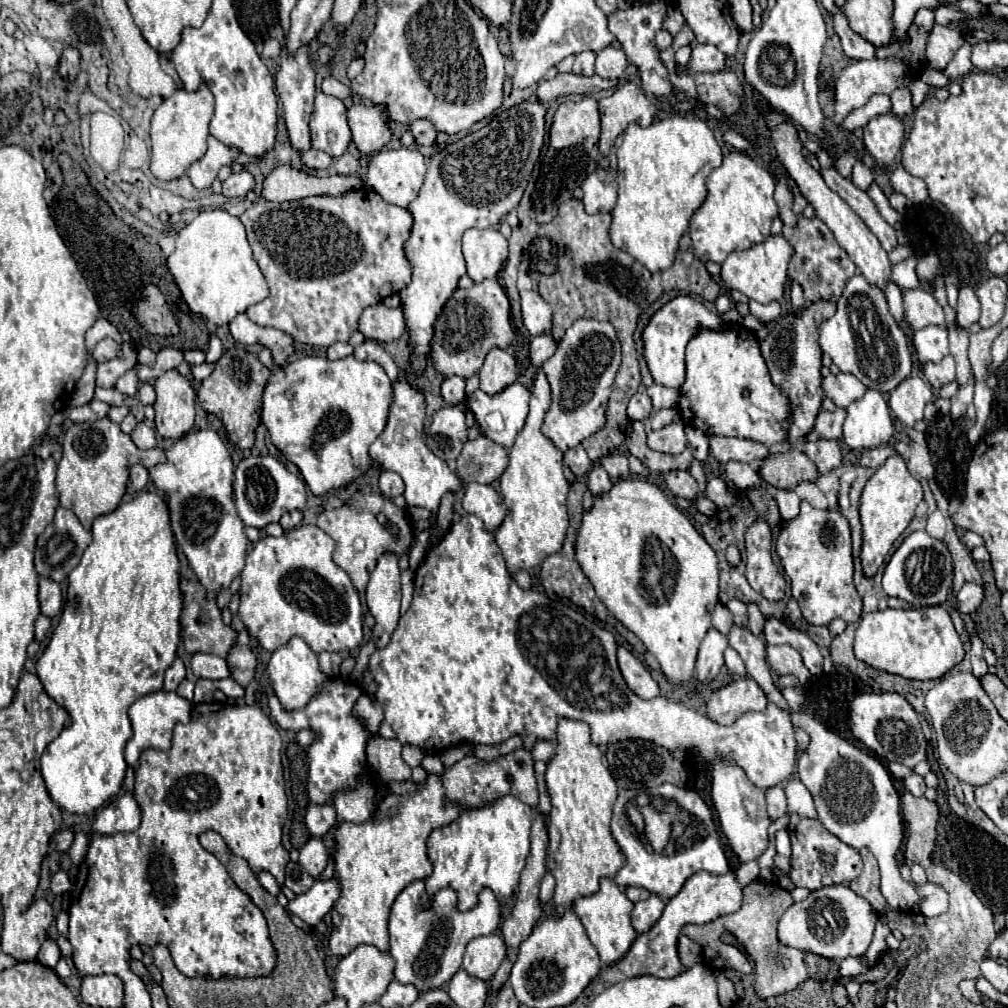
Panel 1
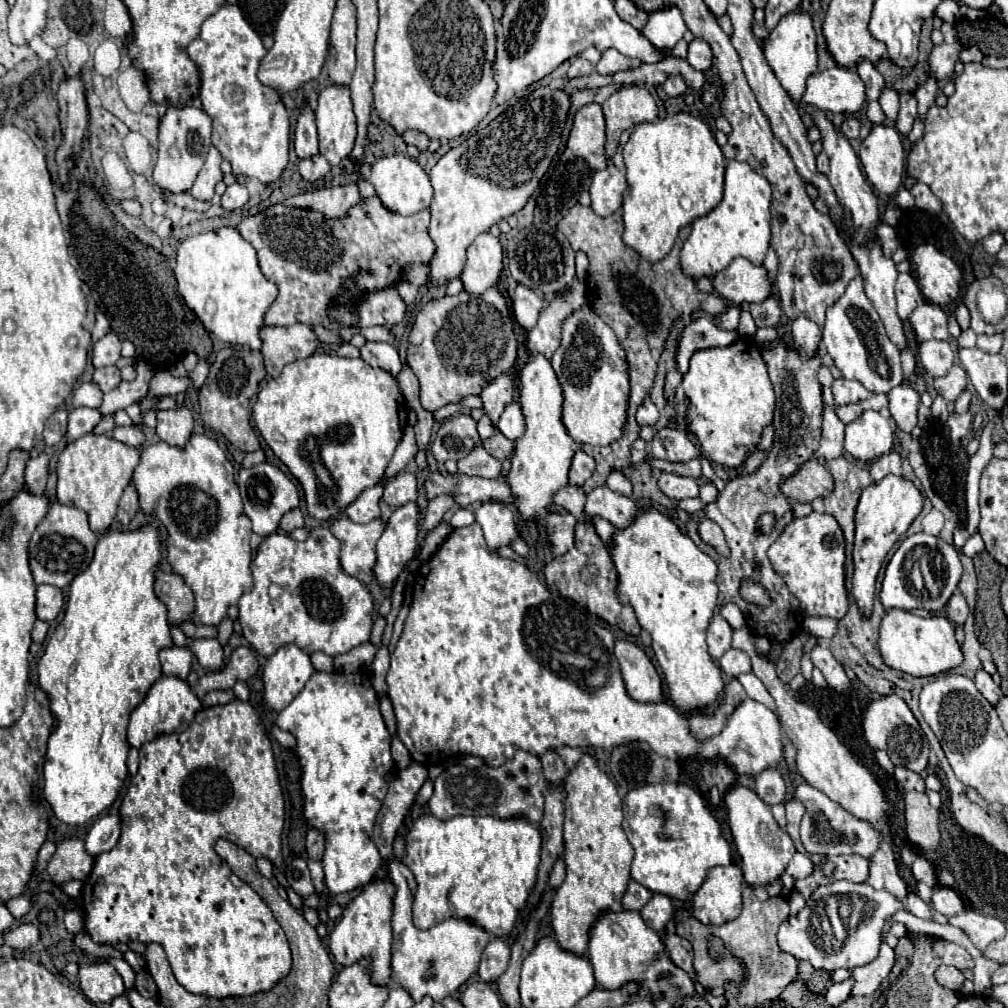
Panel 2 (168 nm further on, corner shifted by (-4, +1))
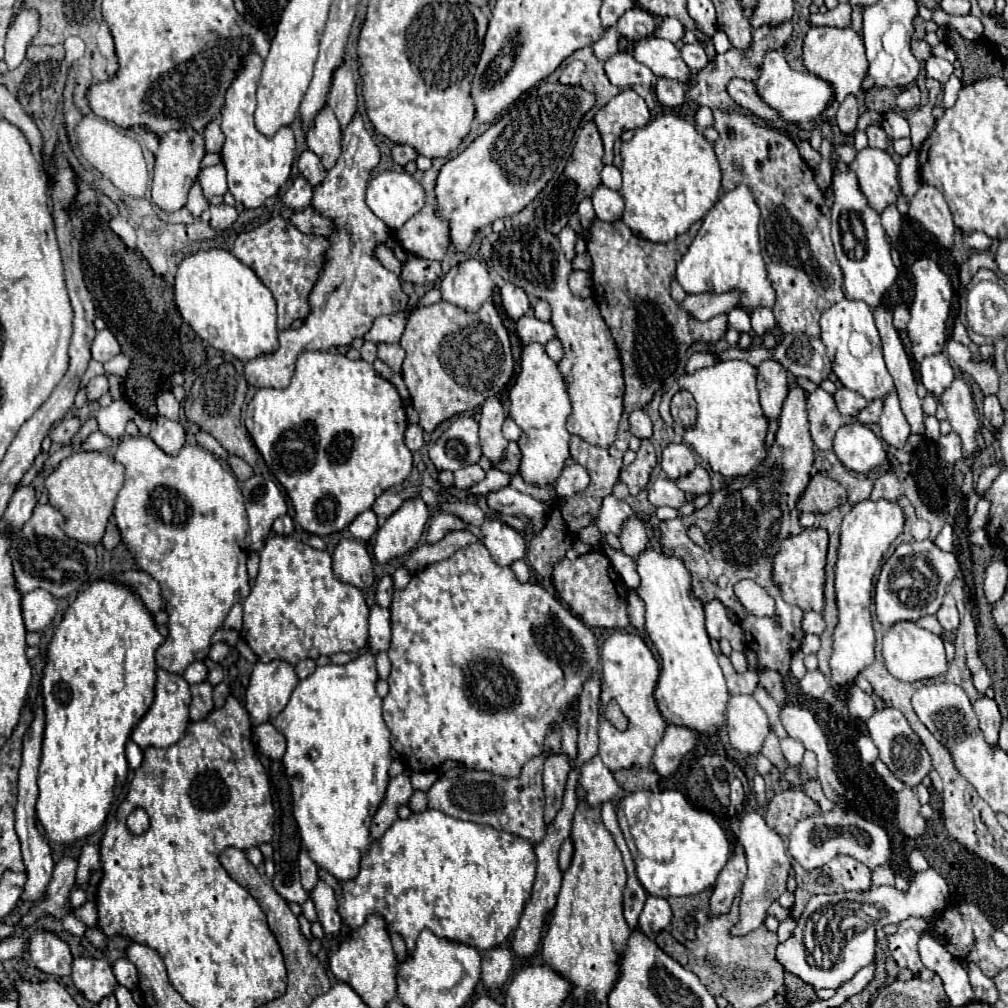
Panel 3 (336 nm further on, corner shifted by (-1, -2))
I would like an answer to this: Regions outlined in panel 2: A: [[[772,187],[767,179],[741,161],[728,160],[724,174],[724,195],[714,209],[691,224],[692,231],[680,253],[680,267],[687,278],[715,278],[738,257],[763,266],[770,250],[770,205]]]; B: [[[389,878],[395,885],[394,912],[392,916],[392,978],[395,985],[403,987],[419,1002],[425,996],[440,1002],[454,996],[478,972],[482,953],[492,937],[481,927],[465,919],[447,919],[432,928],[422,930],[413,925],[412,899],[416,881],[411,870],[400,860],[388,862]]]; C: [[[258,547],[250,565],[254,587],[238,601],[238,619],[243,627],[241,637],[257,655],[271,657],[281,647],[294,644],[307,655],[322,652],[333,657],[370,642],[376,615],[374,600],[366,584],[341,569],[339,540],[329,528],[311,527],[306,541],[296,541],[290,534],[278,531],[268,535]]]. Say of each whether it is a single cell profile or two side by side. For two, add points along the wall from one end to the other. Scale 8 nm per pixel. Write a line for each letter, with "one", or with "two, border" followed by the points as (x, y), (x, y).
A: one
B: one
C: one

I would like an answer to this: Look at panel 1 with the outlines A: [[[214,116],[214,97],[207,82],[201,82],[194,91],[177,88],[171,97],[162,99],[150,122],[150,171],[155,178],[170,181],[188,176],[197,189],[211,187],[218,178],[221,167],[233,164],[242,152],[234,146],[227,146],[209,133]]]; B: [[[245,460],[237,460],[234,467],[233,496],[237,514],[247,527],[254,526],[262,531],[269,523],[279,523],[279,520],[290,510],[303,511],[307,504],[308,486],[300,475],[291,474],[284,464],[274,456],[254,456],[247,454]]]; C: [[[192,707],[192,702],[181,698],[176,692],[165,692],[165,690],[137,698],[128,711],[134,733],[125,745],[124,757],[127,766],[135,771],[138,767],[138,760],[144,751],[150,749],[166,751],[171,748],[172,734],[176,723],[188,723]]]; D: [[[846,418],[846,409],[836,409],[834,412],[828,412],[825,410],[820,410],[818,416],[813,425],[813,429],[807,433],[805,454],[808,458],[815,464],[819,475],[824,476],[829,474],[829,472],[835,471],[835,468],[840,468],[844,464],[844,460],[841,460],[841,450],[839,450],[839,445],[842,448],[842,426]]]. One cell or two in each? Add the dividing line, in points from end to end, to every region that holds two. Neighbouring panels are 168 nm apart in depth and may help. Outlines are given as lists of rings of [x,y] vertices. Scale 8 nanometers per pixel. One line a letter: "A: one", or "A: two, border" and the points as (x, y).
A: two, border (209, 134), (206, 150), (186, 170), (186, 174)
B: one
C: one
D: two, border (806, 441), (834, 439), (840, 442)

